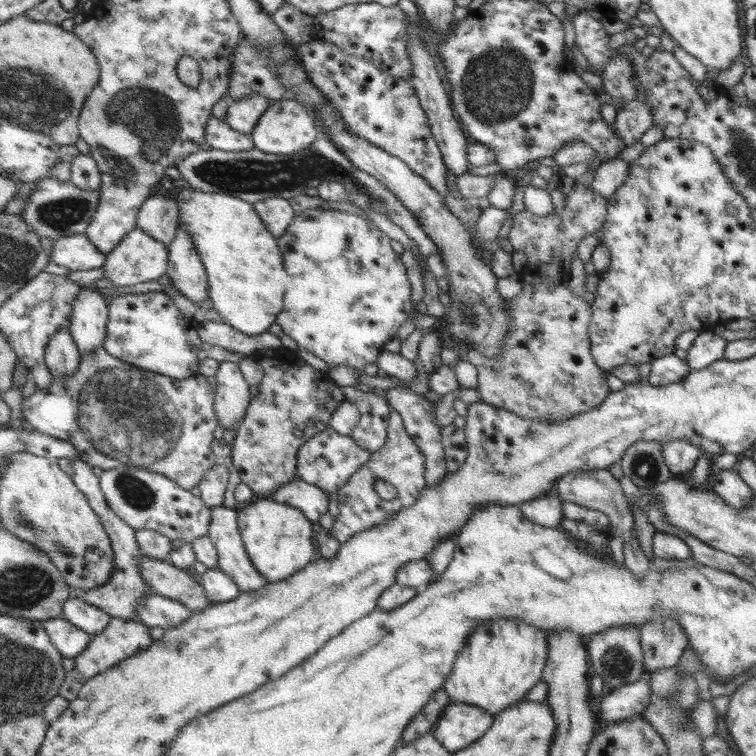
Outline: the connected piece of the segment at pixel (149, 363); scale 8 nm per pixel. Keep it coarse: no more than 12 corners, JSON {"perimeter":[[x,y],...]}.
{"perimeter":[[163,291],[114,296],[104,347],[184,380],[199,322]]}

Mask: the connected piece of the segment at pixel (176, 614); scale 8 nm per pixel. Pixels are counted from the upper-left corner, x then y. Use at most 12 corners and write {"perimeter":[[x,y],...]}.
{"perimeter":[[146,594],[138,618],[149,627],[183,624],[191,610],[182,602]]}

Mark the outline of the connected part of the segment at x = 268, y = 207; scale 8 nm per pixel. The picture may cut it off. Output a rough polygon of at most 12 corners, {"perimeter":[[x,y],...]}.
{"perimeter":[[286,198],[252,203],[265,226],[277,238],[297,215]]}

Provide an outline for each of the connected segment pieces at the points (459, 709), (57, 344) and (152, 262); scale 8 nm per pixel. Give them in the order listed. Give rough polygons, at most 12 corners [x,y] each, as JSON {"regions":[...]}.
{"regions":[[[464,702],[443,711],[433,734],[456,753],[492,728],[494,715]],[[70,329],[50,338],[45,363],[59,381],[77,374],[81,356]],[[141,227],[106,255],[114,286],[168,272],[170,250]]]}

